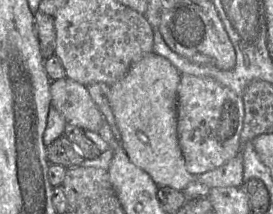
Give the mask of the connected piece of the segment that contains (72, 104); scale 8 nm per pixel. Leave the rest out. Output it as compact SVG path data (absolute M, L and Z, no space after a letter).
M65 77L51 81L50 94L51 106L67 123L99 133L105 118L86 86Z

